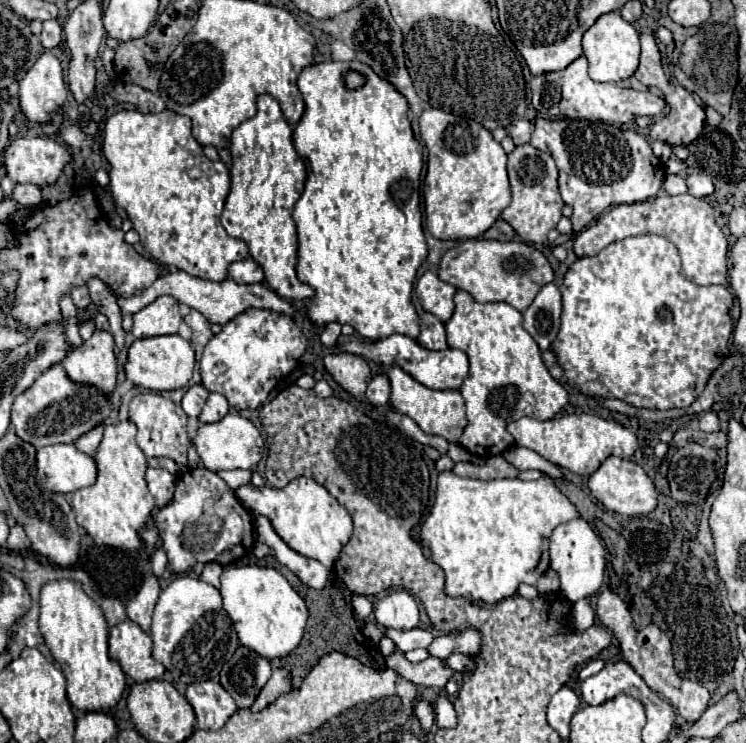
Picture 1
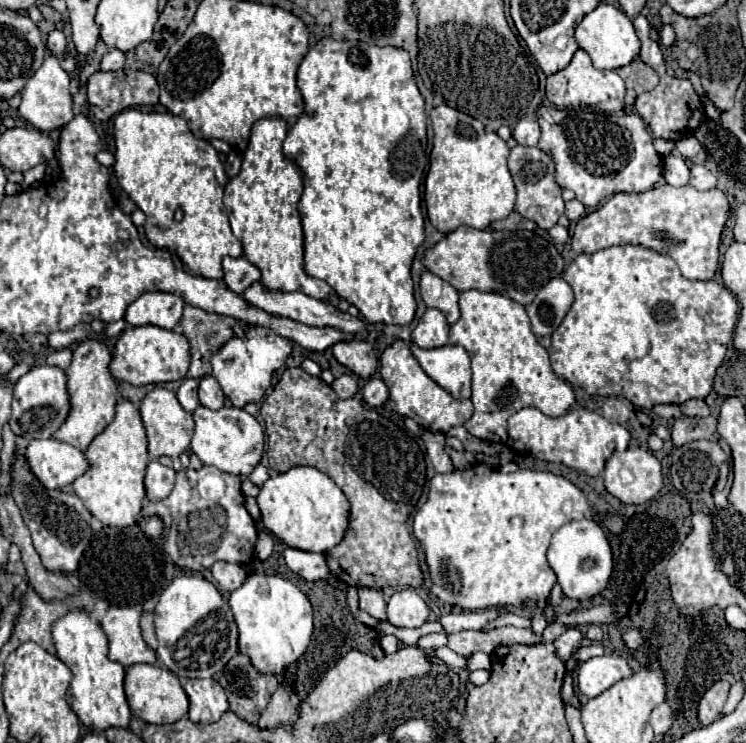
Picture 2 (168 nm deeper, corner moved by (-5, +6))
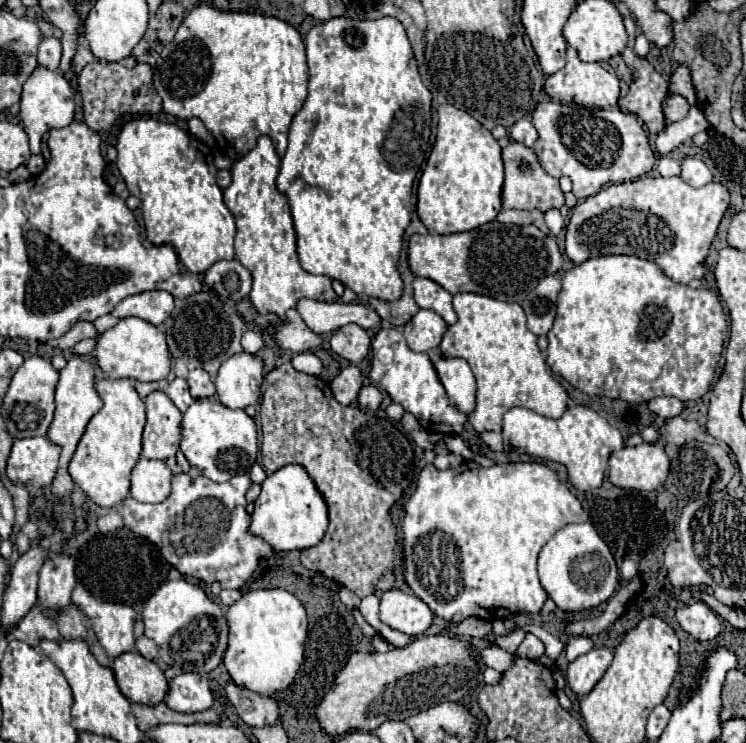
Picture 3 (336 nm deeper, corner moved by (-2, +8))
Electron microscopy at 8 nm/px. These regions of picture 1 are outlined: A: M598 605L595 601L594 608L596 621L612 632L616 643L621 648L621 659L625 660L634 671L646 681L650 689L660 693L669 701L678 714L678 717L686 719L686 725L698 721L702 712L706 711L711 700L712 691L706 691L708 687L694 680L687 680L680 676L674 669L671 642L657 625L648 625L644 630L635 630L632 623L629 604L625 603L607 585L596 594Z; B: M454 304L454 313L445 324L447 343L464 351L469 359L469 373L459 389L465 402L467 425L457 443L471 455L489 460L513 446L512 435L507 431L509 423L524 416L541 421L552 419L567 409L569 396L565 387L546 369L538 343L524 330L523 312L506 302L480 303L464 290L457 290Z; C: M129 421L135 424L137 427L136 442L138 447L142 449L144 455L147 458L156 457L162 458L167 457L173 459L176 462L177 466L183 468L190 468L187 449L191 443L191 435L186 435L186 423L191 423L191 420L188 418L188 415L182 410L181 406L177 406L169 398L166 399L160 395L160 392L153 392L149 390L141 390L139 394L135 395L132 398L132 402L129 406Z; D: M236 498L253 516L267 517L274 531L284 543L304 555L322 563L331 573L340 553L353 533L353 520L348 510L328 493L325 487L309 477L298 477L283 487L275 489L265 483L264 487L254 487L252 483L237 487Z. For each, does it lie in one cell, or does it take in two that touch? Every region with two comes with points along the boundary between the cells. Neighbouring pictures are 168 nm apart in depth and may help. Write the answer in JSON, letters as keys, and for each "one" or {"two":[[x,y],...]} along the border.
{"A":"one","B":"one","C":"one","D":"one"}

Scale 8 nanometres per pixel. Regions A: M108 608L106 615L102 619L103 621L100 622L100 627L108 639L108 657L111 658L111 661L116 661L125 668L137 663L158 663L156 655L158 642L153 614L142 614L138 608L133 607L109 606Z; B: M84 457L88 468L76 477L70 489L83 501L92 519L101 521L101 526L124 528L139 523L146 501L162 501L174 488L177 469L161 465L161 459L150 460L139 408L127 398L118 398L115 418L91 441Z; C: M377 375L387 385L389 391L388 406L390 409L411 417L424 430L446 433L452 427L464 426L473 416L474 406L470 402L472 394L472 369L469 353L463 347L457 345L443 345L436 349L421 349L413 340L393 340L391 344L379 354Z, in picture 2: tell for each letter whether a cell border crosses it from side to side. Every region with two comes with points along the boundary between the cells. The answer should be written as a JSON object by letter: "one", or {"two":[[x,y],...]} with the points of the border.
{"A":{"two":[[142,614],[139,619],[141,636],[144,642],[155,651]]},"B":{"two":[[150,460],[145,467],[143,478],[144,497],[147,500]]},"C":{"two":[[409,341],[410,351],[420,366],[438,384],[454,398],[469,400]]}}

